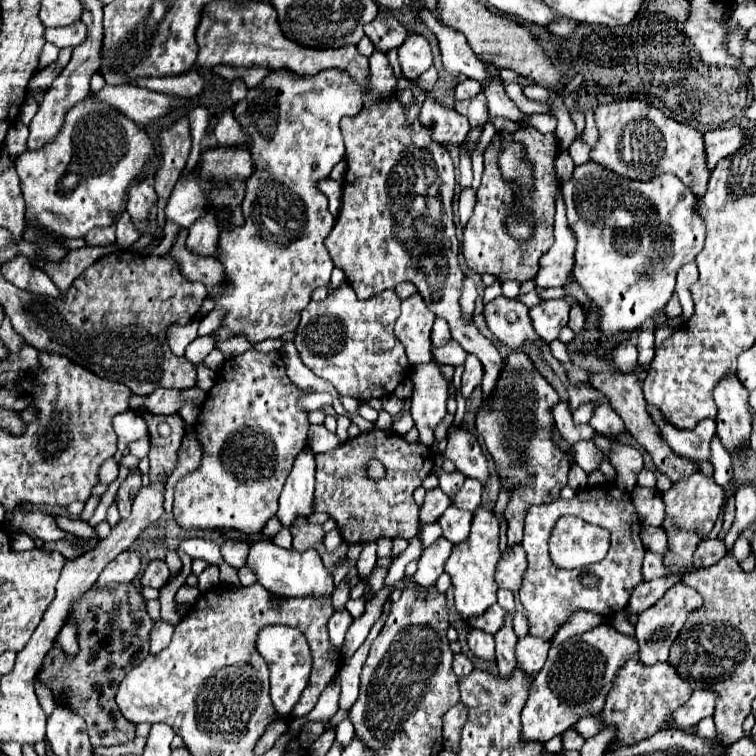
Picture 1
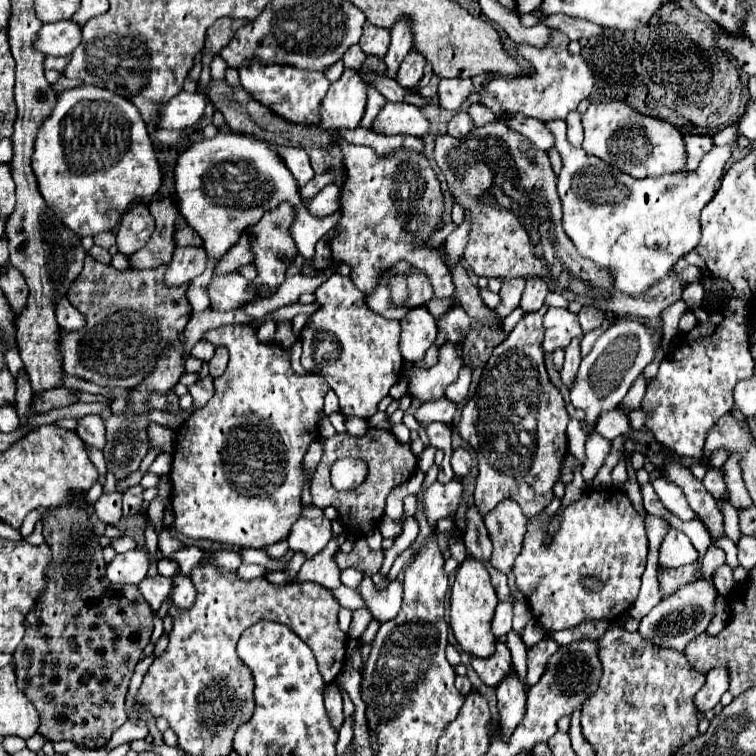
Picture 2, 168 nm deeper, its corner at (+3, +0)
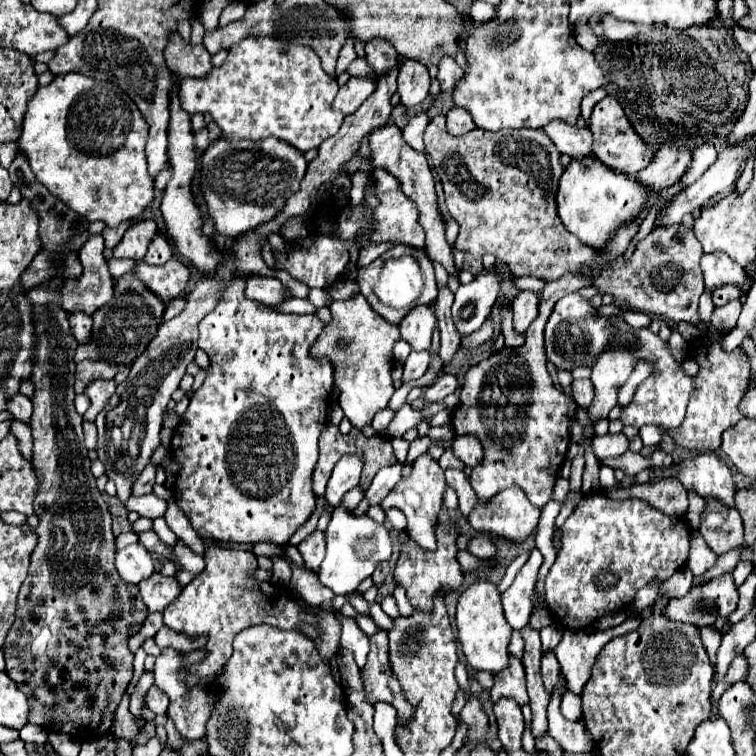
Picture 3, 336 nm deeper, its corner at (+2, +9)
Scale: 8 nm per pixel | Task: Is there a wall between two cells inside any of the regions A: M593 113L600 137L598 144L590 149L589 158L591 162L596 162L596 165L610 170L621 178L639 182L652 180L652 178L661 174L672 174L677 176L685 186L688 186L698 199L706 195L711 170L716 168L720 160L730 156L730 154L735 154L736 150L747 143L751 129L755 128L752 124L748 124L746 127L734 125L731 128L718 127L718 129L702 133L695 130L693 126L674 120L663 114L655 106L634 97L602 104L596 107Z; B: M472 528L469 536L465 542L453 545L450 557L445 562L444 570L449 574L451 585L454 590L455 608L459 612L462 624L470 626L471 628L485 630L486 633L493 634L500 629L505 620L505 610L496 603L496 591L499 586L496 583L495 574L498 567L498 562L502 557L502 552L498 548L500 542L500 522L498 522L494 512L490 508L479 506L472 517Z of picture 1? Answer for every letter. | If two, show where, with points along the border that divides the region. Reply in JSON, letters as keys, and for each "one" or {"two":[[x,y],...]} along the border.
{"A":{"two":[[703,133],[706,165],[710,171]]},"B":{"two":[[495,603],[492,603],[481,614],[473,616],[468,623]]}}

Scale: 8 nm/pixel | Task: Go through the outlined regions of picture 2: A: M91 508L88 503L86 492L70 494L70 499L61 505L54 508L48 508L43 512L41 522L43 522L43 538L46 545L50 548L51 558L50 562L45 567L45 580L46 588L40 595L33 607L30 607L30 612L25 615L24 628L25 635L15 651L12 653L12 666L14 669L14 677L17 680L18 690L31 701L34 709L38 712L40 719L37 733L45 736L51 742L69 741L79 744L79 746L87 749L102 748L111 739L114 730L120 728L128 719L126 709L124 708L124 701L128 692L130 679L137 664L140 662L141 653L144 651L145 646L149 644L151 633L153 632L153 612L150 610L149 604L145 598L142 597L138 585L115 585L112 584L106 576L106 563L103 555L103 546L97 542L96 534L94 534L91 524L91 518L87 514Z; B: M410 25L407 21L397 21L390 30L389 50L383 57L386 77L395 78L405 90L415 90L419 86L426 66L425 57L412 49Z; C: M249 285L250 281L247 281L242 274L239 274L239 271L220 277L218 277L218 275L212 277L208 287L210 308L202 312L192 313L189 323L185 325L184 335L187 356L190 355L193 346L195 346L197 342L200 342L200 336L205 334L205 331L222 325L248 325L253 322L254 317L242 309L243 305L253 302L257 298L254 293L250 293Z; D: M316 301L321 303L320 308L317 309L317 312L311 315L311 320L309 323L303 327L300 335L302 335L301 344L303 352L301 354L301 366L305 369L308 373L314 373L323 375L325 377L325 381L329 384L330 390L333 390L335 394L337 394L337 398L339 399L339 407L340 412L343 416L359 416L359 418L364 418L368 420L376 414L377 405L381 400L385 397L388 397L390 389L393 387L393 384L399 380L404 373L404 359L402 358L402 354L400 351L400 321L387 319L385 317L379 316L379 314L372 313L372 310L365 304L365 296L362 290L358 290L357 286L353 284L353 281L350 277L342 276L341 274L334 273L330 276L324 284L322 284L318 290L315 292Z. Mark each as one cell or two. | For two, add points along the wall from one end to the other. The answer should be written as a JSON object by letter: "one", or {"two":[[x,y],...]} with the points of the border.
{"A":"one","B":{"two":[[412,49],[402,59],[395,78]]},"C":{"two":[[210,307],[224,311],[241,309]]},"D":"one"}

